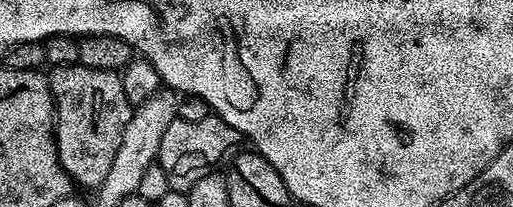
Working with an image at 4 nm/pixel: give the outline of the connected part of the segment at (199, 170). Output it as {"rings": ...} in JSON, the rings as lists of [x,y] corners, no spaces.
{"rings":[[[177,117],[168,127],[160,145],[157,162],[163,171],[175,180],[193,181],[211,174],[221,163],[229,164],[239,154],[244,136],[223,119],[209,117],[200,121],[188,121]]]}

